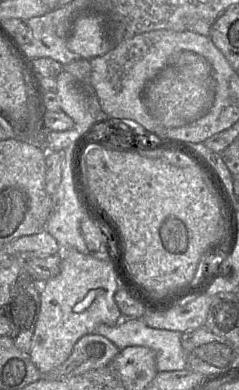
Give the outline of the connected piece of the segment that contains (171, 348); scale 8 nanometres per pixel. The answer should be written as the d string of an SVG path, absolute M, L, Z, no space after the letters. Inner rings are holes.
M123 319L114 326L99 324L94 329L93 333L104 336L120 350L128 346L145 346L152 349L155 352L156 368L158 372L186 369L186 361L181 346L182 333L179 331L151 328L141 319Z

